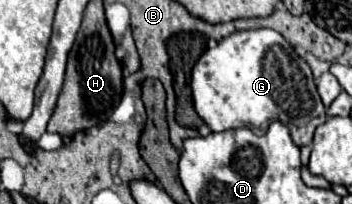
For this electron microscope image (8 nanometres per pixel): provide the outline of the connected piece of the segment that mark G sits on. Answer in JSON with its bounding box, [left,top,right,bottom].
[192,28,326,146]

